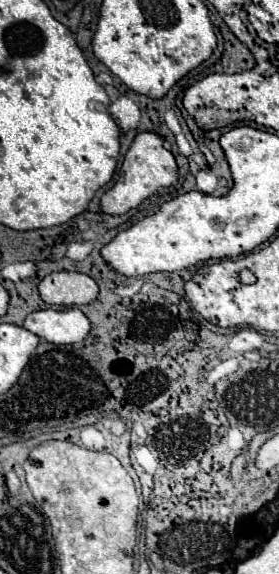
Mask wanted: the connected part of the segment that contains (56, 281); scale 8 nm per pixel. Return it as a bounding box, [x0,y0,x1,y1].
[39,271,99,305]

